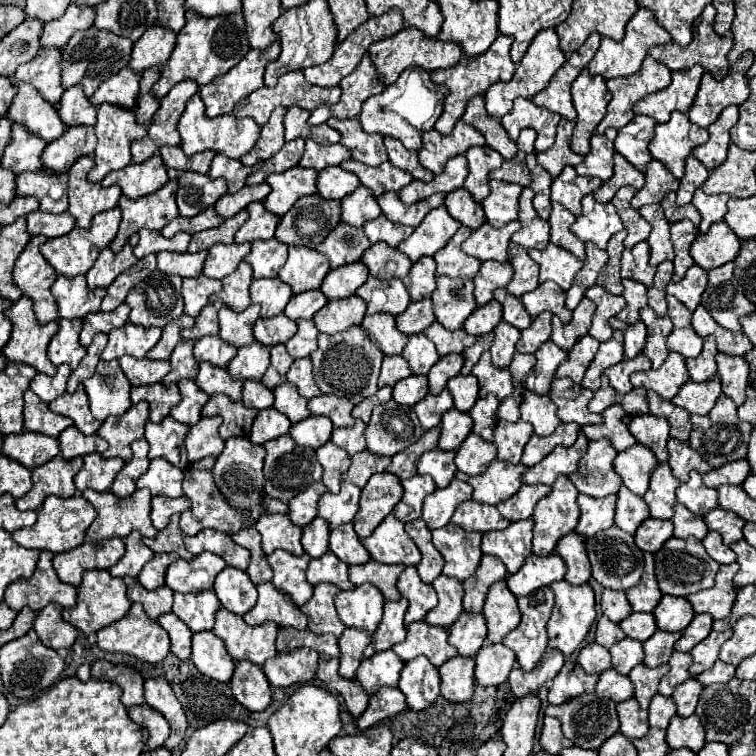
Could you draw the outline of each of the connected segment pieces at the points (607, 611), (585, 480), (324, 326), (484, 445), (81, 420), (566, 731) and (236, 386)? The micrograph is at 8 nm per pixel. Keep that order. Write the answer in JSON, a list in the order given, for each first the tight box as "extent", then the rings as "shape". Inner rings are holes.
[{"extent":[601,590,633,622],"shape":[[[603,590],[601,610],[611,622],[621,622],[633,612],[631,604],[627,604],[625,592],[615,592],[615,590]]]},{"extent":[569,440,621,498],"shape":[[[607,440],[589,442],[587,454],[579,460],[579,472],[569,476],[575,488],[581,494],[593,498],[605,498],[609,494],[617,494],[621,478],[613,470],[615,456],[617,452],[611,448]]]},{"extent":[313,296,365,334],"shape":[[[349,296],[343,300],[327,302],[319,314],[313,316],[313,322],[319,332],[335,334],[343,332],[351,326],[359,326],[365,316],[365,302],[359,296]]]},{"extent":[455,434,497,476],"shape":[[[469,434],[465,442],[457,448],[455,466],[459,472],[467,476],[479,476],[487,470],[487,466],[497,458],[497,448],[493,442],[485,442],[477,434]]]},{"extent":[49,386,101,436],"shape":[[[79,386],[75,394],[63,394],[63,396],[55,398],[49,404],[49,410],[69,416],[75,422],[75,428],[87,436],[93,436],[101,426],[101,422],[95,420],[89,412],[89,400],[87,400],[83,386]]]},{"extent":[547,692,619,750],"shape":[[[595,692],[581,694],[575,700],[569,700],[559,706],[547,706],[547,716],[555,716],[561,720],[563,736],[569,738],[575,746],[587,748],[587,750],[599,750],[607,738],[619,732],[619,716],[617,716],[617,704],[613,700],[601,698]]]},{"extent":[195,362,243,402],"shape":[[[203,362],[199,366],[199,374],[197,374],[195,382],[209,396],[213,396],[213,394],[227,394],[233,402],[241,400],[241,386],[243,384],[235,382],[233,378],[229,378],[225,368],[215,368],[209,362]]]}]

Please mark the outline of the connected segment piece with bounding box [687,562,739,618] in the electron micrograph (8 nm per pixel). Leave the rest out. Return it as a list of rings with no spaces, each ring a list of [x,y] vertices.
[[[737,562],[721,566],[715,576],[713,588],[687,596],[695,614],[707,612],[713,618],[727,618],[731,614],[733,602],[737,598],[737,586],[733,584],[733,576],[737,574],[737,570],[739,570]]]

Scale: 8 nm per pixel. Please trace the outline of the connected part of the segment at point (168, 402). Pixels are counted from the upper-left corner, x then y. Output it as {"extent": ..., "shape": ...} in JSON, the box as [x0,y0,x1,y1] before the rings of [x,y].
{"extent":[131,384,179,424],"shape":[[[149,384],[149,386],[137,386],[131,388],[131,402],[137,404],[141,400],[149,402],[149,420],[159,424],[169,410],[179,402],[179,390],[175,384],[163,386],[163,384]]]}

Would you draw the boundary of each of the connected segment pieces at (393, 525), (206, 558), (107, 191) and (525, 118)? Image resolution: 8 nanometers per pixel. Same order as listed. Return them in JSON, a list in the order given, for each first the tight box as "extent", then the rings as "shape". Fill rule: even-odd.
[{"extent":[363,514,419,566],"shape":[[[389,514],[375,532],[363,540],[371,560],[381,564],[405,564],[417,566],[419,564],[419,550],[409,534],[403,530],[403,522]]]},{"extent":[165,552,227,594],"shape":[[[203,552],[195,556],[191,562],[185,562],[185,560],[173,562],[167,570],[165,584],[173,592],[181,592],[181,594],[187,594],[187,592],[197,594],[203,590],[211,590],[213,580],[225,566],[227,564],[217,554]]]},{"extent":[69,158,119,228],"shape":[[[79,158],[69,174],[69,214],[75,218],[77,228],[89,228],[95,214],[111,210],[119,202],[119,186],[103,188],[101,184],[87,182],[87,172],[93,168],[93,158]]]},{"extent":[501,98,561,152],"shape":[[[517,98],[511,112],[507,112],[501,118],[501,126],[507,130],[511,140],[517,140],[523,128],[533,128],[537,132],[535,152],[545,152],[547,148],[551,148],[555,140],[555,128],[559,120],[561,118],[557,114],[551,114],[549,110],[535,106],[531,100]]]}]

